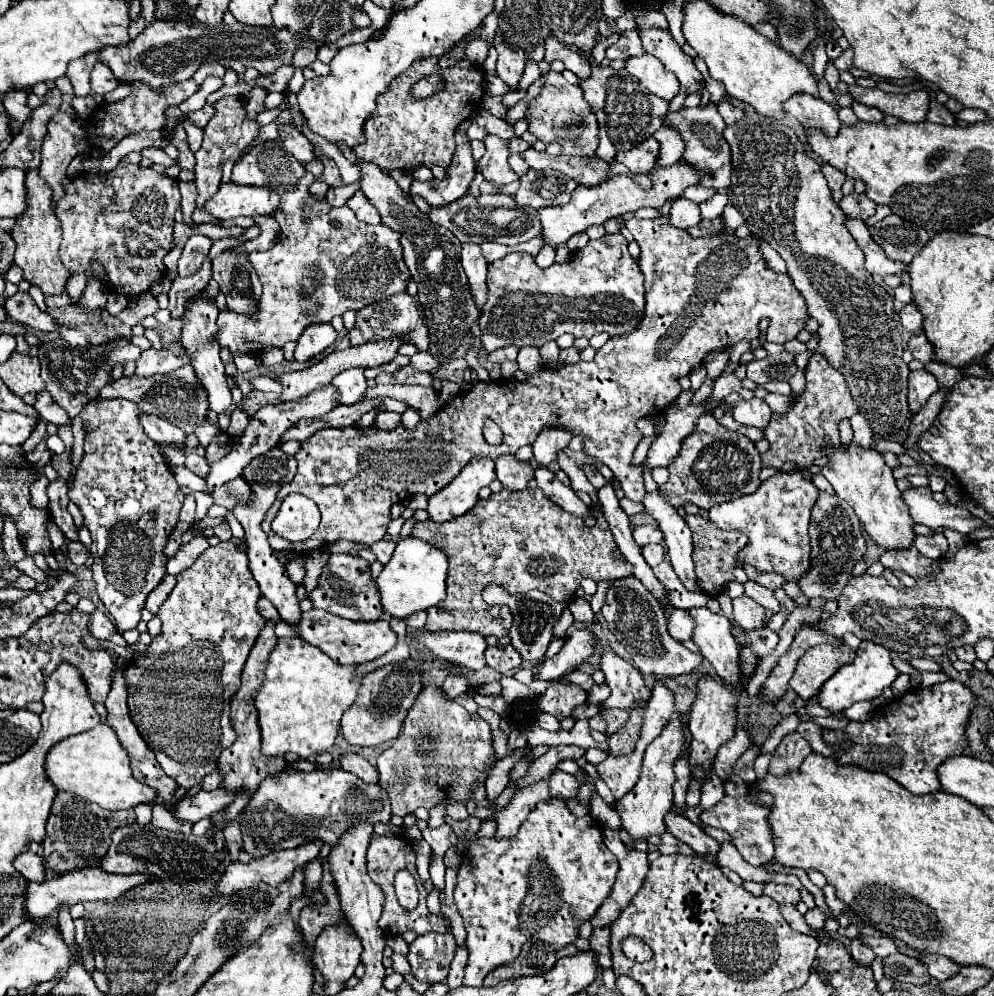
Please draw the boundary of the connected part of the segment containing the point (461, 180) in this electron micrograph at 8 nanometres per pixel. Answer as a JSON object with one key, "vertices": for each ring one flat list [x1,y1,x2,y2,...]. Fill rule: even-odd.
{"vertices":[[463,132,455,134,457,148,453,160,447,168,447,176,443,180,431,178,429,182,413,182,411,192,423,196,431,206,445,206,447,202,455,202,467,194,473,178,475,178,475,160,469,150,469,138]]}

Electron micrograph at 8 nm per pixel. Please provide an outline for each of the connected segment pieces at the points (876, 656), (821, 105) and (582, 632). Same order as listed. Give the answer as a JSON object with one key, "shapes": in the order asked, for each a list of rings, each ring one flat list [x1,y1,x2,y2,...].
{"shapes":[[[863,640,857,648,855,660,849,666,843,666,841,670,837,670,837,674,833,674,833,678,829,678,829,682,825,682,825,686,819,690,817,704,831,710,833,714,843,712,845,708,849,708,851,704,855,704,859,700,879,698,881,692,887,686,891,686,897,676,899,676,899,670,891,664,891,650,885,650,879,644]],[[799,94,789,98,787,112,799,120,803,130,819,128,825,136,837,136,841,124,837,118,837,110,831,108,827,102,819,102,821,98,809,98,807,94]],[[587,628,573,630,573,636,567,636,563,648,541,666,537,666,537,680,555,680,563,674,577,670,585,660,595,654,595,636]]]}

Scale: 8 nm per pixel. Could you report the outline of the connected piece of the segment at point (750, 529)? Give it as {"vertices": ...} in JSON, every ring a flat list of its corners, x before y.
{"vertices":[[777,472,765,480,757,492,717,504,709,510,709,520,713,520,721,530,739,530,749,538,749,544,737,554,737,564,751,564,761,572,781,574,785,580,799,580,807,574,811,566,811,544,809,544,809,516,819,490,805,480,803,472]]}

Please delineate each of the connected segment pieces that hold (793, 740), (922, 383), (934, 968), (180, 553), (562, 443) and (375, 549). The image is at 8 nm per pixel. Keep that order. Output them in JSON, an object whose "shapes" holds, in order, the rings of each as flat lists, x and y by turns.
{"shapes":[[[797,732,787,734,781,744,777,746,775,754,771,756,769,764,769,774,775,776,785,776,789,772,799,770,801,762,811,754,811,746,803,742,803,738]],[[911,370,909,386,907,386,907,402,909,402,911,414,919,412,919,408,925,406,929,396,937,390,939,390,939,384,933,374,929,374,927,370]],[[923,954,923,962,927,964,929,968,929,974,935,978,935,980,947,980,951,976,955,976,959,972,959,966,945,958,945,956,937,956,937,954]],[[193,538,189,544,179,546,179,550,169,558,167,562,167,572,177,576,183,570,191,568,195,564,195,560,201,556,201,552,205,552,209,548,207,538]],[[543,430,541,438,537,438,537,442,533,444,533,460,539,466,549,466,551,462,555,462,557,452,567,448,571,438,573,436,565,434,563,430]],[[383,538,383,540,375,542,375,544,371,544,371,548,369,548,369,550,377,556,377,560,379,560,381,564,385,564,385,562,391,558,393,550,395,550,395,542,391,542,391,540]]]}

